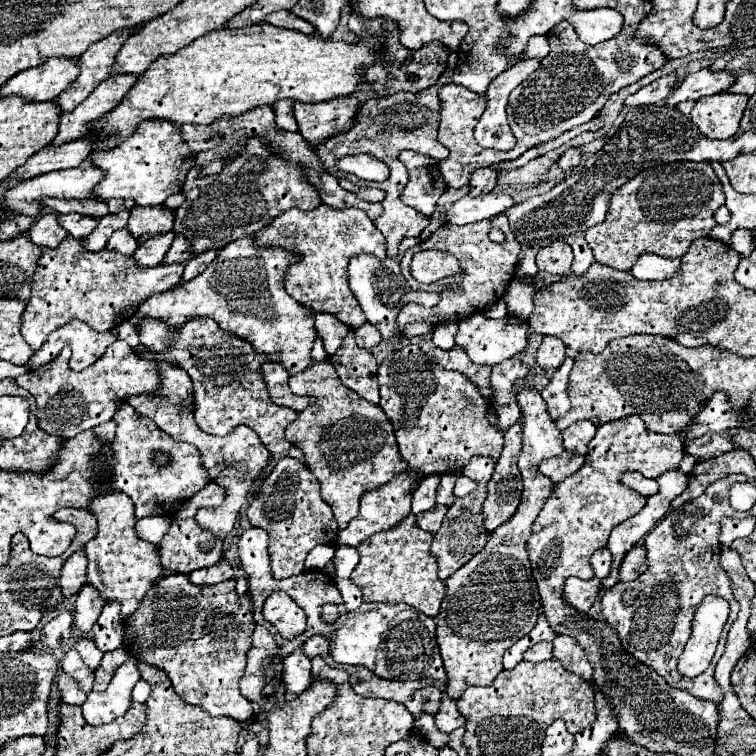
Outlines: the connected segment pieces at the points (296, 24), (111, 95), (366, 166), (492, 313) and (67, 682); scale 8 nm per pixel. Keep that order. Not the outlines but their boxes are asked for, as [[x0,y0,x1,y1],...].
[[264,11,314,35],[52,73,138,147],[338,155,390,181],[484,299,508,319],[58,673,86,705]]

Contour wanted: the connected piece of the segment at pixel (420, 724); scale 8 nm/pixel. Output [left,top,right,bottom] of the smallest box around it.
[414,715,450,749]

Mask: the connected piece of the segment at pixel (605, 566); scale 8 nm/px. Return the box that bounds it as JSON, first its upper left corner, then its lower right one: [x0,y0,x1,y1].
[592,547,610,579]

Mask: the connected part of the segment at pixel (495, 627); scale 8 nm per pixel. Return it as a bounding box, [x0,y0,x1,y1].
[436,381,564,699]

